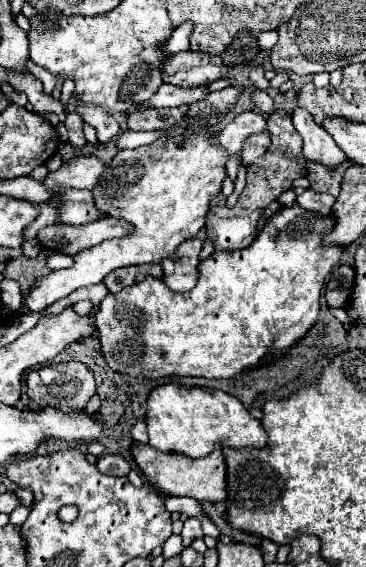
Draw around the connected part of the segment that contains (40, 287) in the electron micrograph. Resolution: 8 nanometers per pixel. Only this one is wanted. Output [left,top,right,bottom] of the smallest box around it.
[26,122,232,312]

